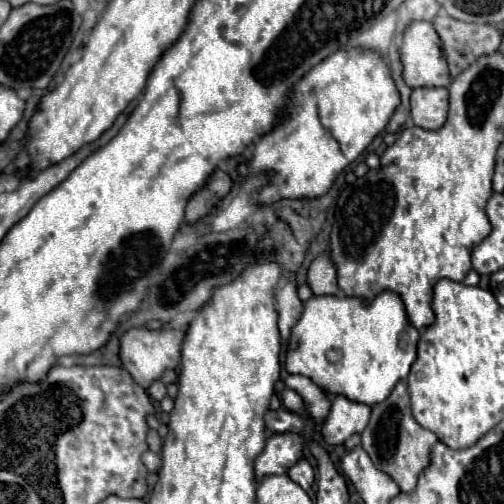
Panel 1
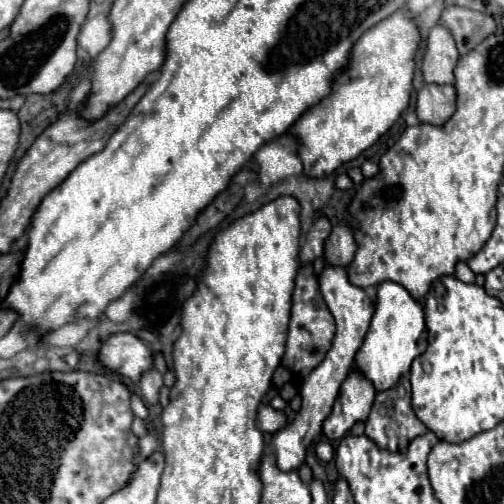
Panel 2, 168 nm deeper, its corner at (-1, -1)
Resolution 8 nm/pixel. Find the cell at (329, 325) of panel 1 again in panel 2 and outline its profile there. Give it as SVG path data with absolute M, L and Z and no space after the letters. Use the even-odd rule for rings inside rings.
M384 281L376 295L376 313L360 347L354 367L360 369L374 385L376 391L390 389L396 381L410 371L412 361L428 347L428 329L424 321L424 303L414 299L406 287L394 281Z

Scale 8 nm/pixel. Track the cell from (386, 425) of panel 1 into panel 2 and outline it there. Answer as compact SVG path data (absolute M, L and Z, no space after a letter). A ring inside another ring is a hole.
M406 375L392 389L386 389L386 391L378 391L376 393L372 411L370 411L368 421L366 421L366 435L378 447L384 447L384 449L390 449L390 451L400 451L400 449L406 449L408 443L414 437L424 435L424 433L426 433L426 427L416 417L416 413L414 413L414 409L410 405L410 381L408 381Z

